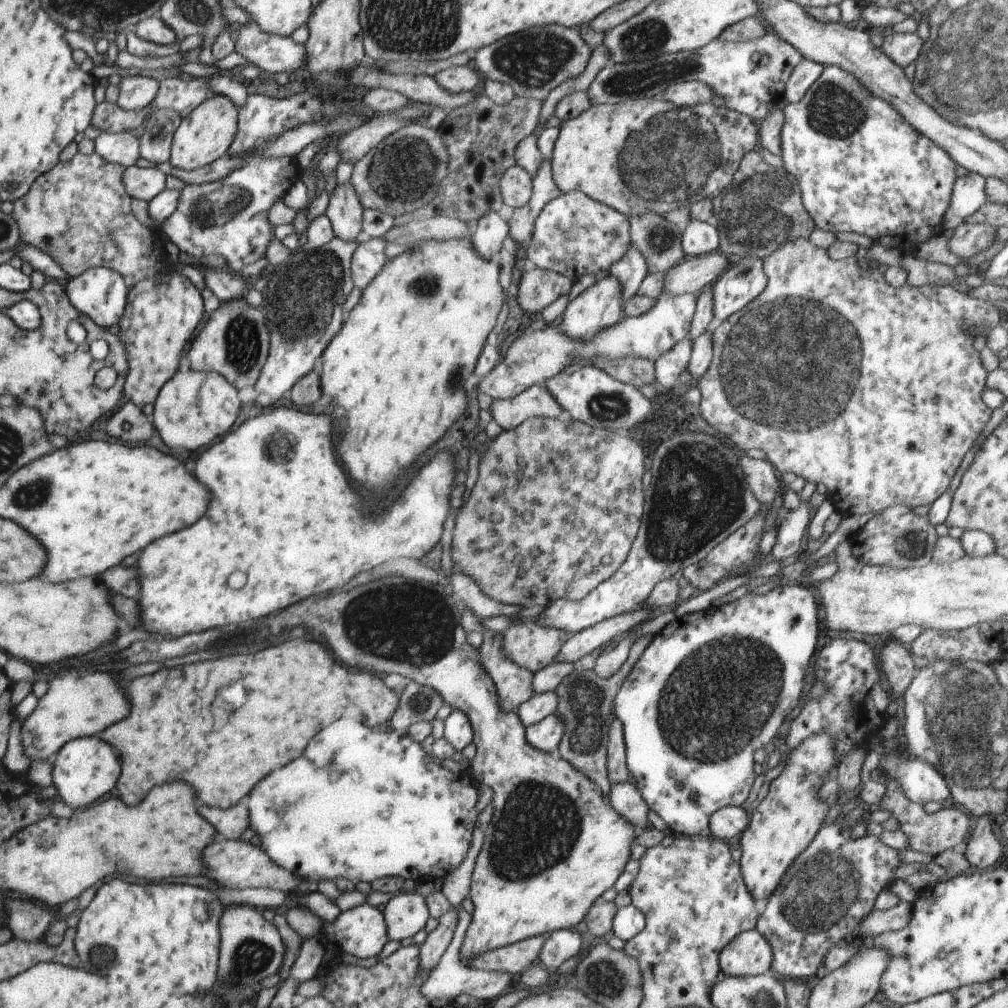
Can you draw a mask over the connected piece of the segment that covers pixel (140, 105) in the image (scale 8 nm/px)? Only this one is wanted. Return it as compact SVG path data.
M125 75L119 84L117 106L126 111L146 110L153 105L154 98L161 91L158 78L142 78L142 76Z

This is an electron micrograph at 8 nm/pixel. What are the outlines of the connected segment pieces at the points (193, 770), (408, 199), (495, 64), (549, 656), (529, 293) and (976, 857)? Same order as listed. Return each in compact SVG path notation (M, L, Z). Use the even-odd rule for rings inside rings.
M304 638L286 640L256 654L234 654L174 670L162 669L152 676L127 682L124 690L125 696L134 702L130 718L116 722L98 736L122 754L122 782L117 782L116 790L122 802L130 804L138 804L152 786L182 780L194 786L194 794L208 807L231 808L245 800L246 794L266 774L302 756L306 744L318 734L318 726L326 718L334 722L334 718L352 716L365 726L374 727L391 720L400 706L400 699L383 680L334 662L322 644ZM240 694L244 694L244 702L234 698Z
M412 122L383 139L355 163L351 184L363 209L378 210L398 218L414 213L414 210L421 209L437 197L442 180L449 174L448 162L449 157L439 129L426 128L422 123Z
M545 25L518 32L478 50L474 62L482 76L510 86L515 97L543 102L552 90L583 74L591 55L592 50L582 40L577 28Z
M532 620L518 622L503 634L505 654L523 668L536 673L553 663L560 648L572 634L557 629L546 629Z
M536 268L522 275L517 301L526 313L542 313L560 296L568 294L574 283L565 275Z
M983 815L975 820L974 831L966 844L965 856L972 869L991 869L1004 854L1004 844L992 832L992 817Z

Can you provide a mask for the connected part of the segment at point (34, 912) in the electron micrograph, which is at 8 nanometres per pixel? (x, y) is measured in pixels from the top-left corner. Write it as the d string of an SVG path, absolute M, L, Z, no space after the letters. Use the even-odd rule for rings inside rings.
M6 898L2 902L8 914L8 928L12 931L13 938L26 943L42 940L42 934L46 932L52 918L50 912L21 900Z

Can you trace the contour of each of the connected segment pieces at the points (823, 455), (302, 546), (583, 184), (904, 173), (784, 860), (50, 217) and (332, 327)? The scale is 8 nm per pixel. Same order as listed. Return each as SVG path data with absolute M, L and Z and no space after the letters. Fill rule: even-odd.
M803 237L784 244L768 255L763 260L763 270L768 278L766 289L750 302L750 306L746 306L746 310L738 310L726 320L716 322L712 328L713 360L697 384L701 393L699 406L702 418L718 430L720 436L734 442L738 450L744 453L749 449L764 450L767 460L779 474L794 473L805 481L826 484L832 490L830 502L836 510L842 512L844 518L868 512L882 513L893 505L912 508L932 505L943 493L949 491L948 487L957 469L993 412L982 401L988 373L982 365L981 355L974 349L973 341L976 337L968 335L967 328L1006 324L997 303L970 298L946 284L889 286L883 274L876 269L867 268L864 262L858 261L854 256L834 261L830 259L827 250L817 248Z
M277 407L244 422L198 458L194 476L214 494L206 518L186 530L152 542L138 554L136 574L140 593L136 601L140 607L140 625L146 632L174 639L230 624L240 626L248 620L284 610L306 596L342 588L362 570L372 570L386 560L420 560L424 552L432 551L441 538L450 506L448 494L454 480L452 456L442 452L428 466L418 470L404 494L384 512L376 514L372 522L372 518L362 514L362 498L352 490L334 456L330 432L332 422L324 414L304 414L292 408ZM234 572L246 576L246 584L238 590L228 584Z
M639 97L616 105L592 105L589 110L580 114L577 118L564 121L559 127L559 134L554 144L553 154L550 158L551 174L556 186L561 193L573 191L584 192L594 201L600 202L624 217L630 218L644 214L664 215L667 211L675 210L676 207L688 206L702 200L712 203L733 182L734 174L738 171L742 160L751 151L759 148L759 128L754 120L744 114L729 110L727 107L716 106L712 101L695 106L676 107L660 97Z
M826 65L822 75L806 92L800 102L786 103L782 107L785 122L782 128L782 161L784 169L793 175L800 186L801 200L804 209L814 222L815 229L836 232L854 232L870 238L874 243L892 249L898 249L902 253L911 254L916 247L928 242L934 236L941 233L947 211L950 209L954 184L957 182L957 163L936 142L929 140L925 135L919 134L912 124L909 124L899 112L893 108L886 99L877 97L868 91L861 81L853 73L843 70L835 65Z
M826 734L813 735L794 748L788 755L784 771L770 784L770 792L750 818L748 827L742 834L740 847L742 858L739 861L741 876L748 893L757 900L766 900L777 890L784 874L790 866L802 855L802 852L812 843L822 826L822 822L828 813L828 803L824 799L818 799L816 792L828 780L829 775L834 774L838 764L835 758L833 739Z
M77 153L72 160L58 162L53 170L37 179L25 197L14 202L11 216L18 224L21 242L47 253L70 278L78 277L90 269L105 267L117 271L128 288L132 289L147 280L154 282L161 275L174 274L170 267L162 263L160 250L152 242L150 230L140 224L130 210L132 196L125 190L123 182L126 170L123 165L107 162L97 153Z
M335 237L318 249L311 251L298 249L272 274L267 275L264 314L268 319L270 332L270 357L255 386L258 393L255 400L256 407L266 408L274 405L275 402L278 403L288 390L290 391L313 370L316 360L342 329L345 301L355 288L351 278L351 259L357 244L358 241L342 241Z

